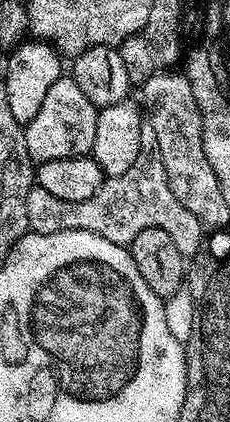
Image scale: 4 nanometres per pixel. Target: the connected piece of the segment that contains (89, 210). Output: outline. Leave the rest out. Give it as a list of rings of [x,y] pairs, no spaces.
[[[149,119],[143,120],[140,127],[140,155],[136,155],[136,163],[124,171],[119,177],[106,177],[100,191],[92,195],[92,199],[80,199],[80,203],[68,203],[68,199],[56,199],[56,195],[48,195],[48,191],[37,187],[28,191],[28,223],[29,232],[52,235],[60,231],[92,231],[92,235],[100,235],[100,239],[108,239],[108,243],[116,243],[129,247],[132,239],[140,235],[140,231],[148,231],[148,227],[160,227],[160,231],[168,231],[172,235],[176,247],[180,247],[180,255],[187,259],[194,258],[200,251],[204,240],[204,226],[176,195],[172,195],[172,187],[168,183],[168,171],[164,171],[164,163],[160,159],[160,147],[156,143],[156,130]]]

